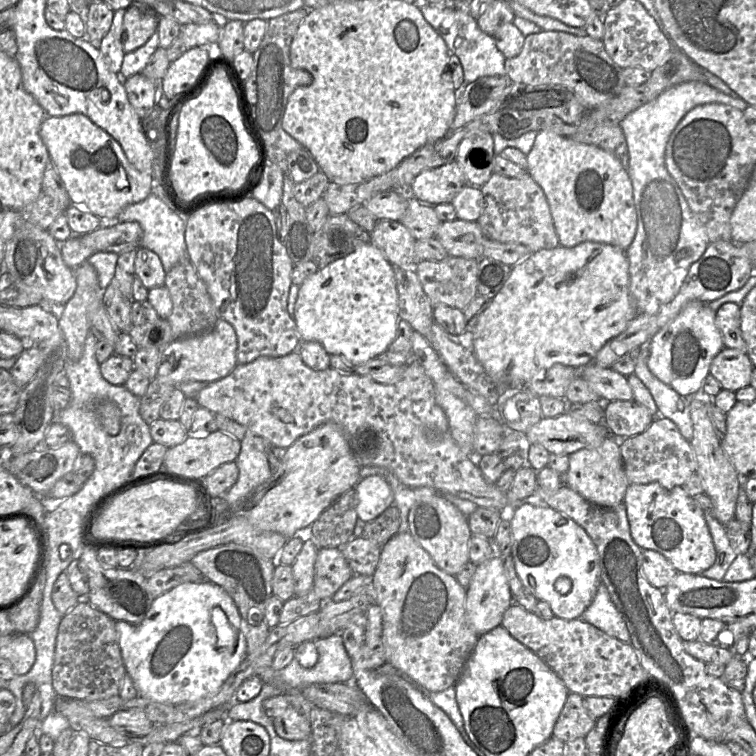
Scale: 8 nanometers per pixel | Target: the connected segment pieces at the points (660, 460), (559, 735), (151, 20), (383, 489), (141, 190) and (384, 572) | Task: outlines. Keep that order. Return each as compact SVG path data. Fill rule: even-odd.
M657 416L641 434L619 440L624 470L630 484L658 483L671 489L683 486L697 471L696 456L691 444L668 418Z
M569 693L555 723L552 737L563 742L584 738L594 727L595 722L584 706L584 697Z
M139 2L125 10L122 24L122 44L125 54L143 46L158 30L160 15L149 4Z
M382 475L361 478L354 488L358 499L358 519L365 523L377 518L393 504L391 486Z
M80 113L59 117L46 115L39 134L71 203L100 219L116 219L126 206L139 203L152 193L152 175L137 170L128 161L120 144L87 116Z
M398 532L381 546L371 582L374 603L379 605L382 612L382 637L388 664L431 692L454 687L479 637L466 620L466 588L455 576L439 569L409 532Z

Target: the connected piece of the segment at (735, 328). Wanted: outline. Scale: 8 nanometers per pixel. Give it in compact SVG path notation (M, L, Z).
M740 304L721 305L716 310L715 324L722 335L725 347L746 353L747 346L741 333Z

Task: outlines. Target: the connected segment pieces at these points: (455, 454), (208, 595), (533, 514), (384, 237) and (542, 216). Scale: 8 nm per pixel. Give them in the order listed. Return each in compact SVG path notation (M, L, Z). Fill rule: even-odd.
M296 351L282 357L260 356L253 362L237 364L229 375L200 390L195 399L201 407L241 423L276 448L288 449L303 435L331 422L341 428L361 467L382 467L407 487L427 487L438 493L450 493L482 507L501 511L510 503L507 493L483 476L477 458L465 454L452 438L447 416L436 403L435 384L417 361L408 364L399 382L381 384L356 372L345 373L333 368L313 370Z
M207 580L183 583L156 597L140 625L133 625L125 621L116 621L116 630L119 635L119 645L126 673L132 678L138 690L138 695L161 703L181 704L213 696L220 690L229 675L242 663L247 655L243 620L234 600L223 588Z
M534 503L519 504L511 520L511 556L523 590L549 603L553 614L564 619L580 618L592 603L601 584L600 559L587 532L565 514ZM559 578L568 578L571 589L566 594L556 590Z
M378 220L370 237L393 266L415 269L419 261L415 254L416 239L400 221Z
M494 172L480 188L484 208L478 223L487 239L523 244L532 252L560 246L544 191L528 172L523 178L509 178Z

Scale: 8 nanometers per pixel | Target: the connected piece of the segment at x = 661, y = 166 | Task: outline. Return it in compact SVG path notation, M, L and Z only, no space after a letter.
M689 81L665 90L651 102L628 114L619 123L628 146L627 170L632 181L633 198L637 211L636 234L626 250L629 259L630 293L636 314L652 315L657 313L662 305L669 303L679 292L691 265L704 254L710 243L704 229L690 209L686 198L665 164L666 145L673 130L691 109L708 103L726 104L741 111L744 111L748 106L748 103L740 97L728 95L707 83Z

